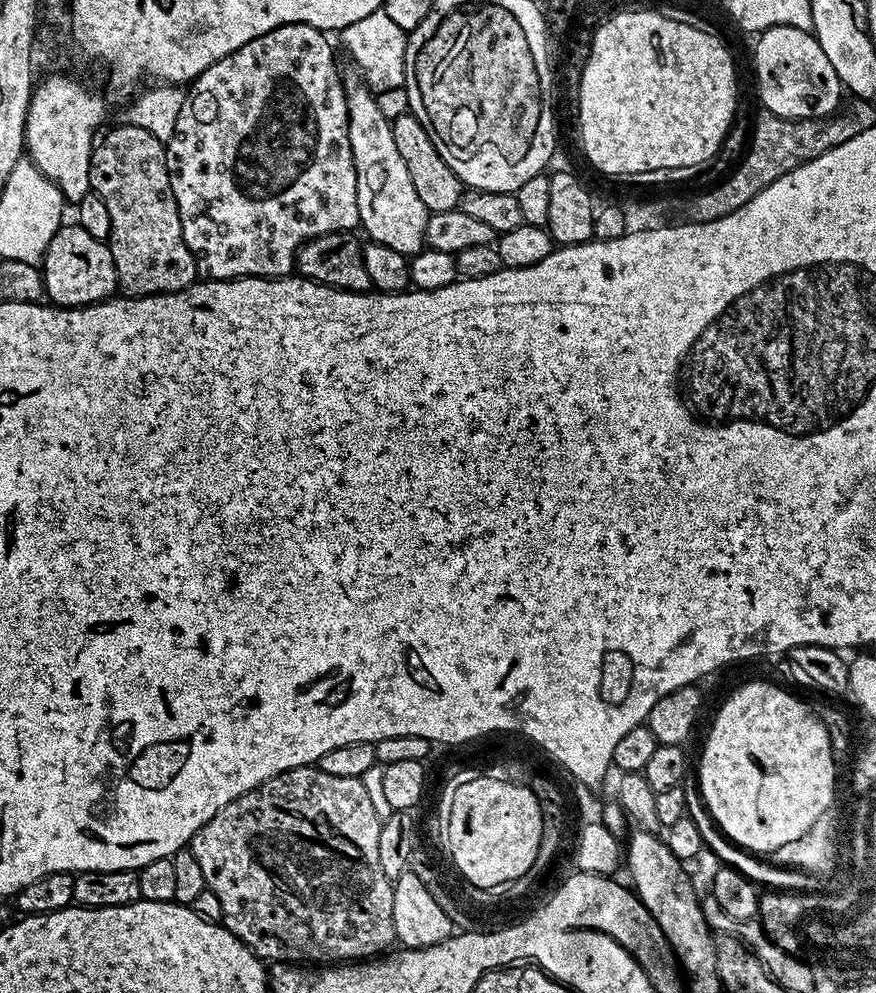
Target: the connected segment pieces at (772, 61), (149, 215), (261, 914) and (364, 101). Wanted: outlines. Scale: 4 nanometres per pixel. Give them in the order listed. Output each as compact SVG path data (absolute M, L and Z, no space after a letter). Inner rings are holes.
M774 26L759 33L757 40L760 41L756 44L756 84L767 111L788 120L822 120L841 107L840 79L812 32Z
M121 122L104 136L105 144L97 143L92 149L92 169L90 170L91 191L96 192L110 209L110 234L108 249L114 258L116 283L125 297L161 296L167 292L177 292L197 283L196 260L186 246L182 234L182 222L174 190L170 186L170 174L166 170L165 141L154 138L150 130Z
M319 766L291 768L262 782L254 790L234 798L234 802L222 806L222 810L218 810L218 814L214 814L210 822L206 822L192 835L190 851L194 858L198 858L198 866L206 878L207 891L213 892L218 902L222 902L224 927L230 929L261 960L297 966L331 966L337 962L360 962L365 958L379 957L385 950L391 949L391 944L396 940L393 881L388 880L386 874L382 874L382 866L378 866L378 834L381 823L382 818L366 795L363 779L338 778L334 774L326 774Z
M359 74L345 75L343 82L348 107L350 150L356 163L359 227L368 231L369 241L398 250L403 256L411 258L425 247L426 222L430 215L428 207L422 198L418 198L414 182L410 182L406 162L402 162L402 154L398 154L398 145L394 143L392 120L384 117L376 101L379 99Z

